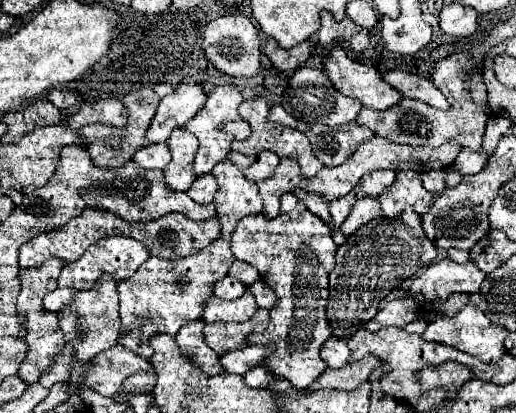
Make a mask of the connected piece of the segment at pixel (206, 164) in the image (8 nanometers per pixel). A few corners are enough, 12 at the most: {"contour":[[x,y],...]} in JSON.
{"contour":[[220,85],[184,125],[198,137],[198,177],[230,153],[222,123],[240,119],[238,87]]}

